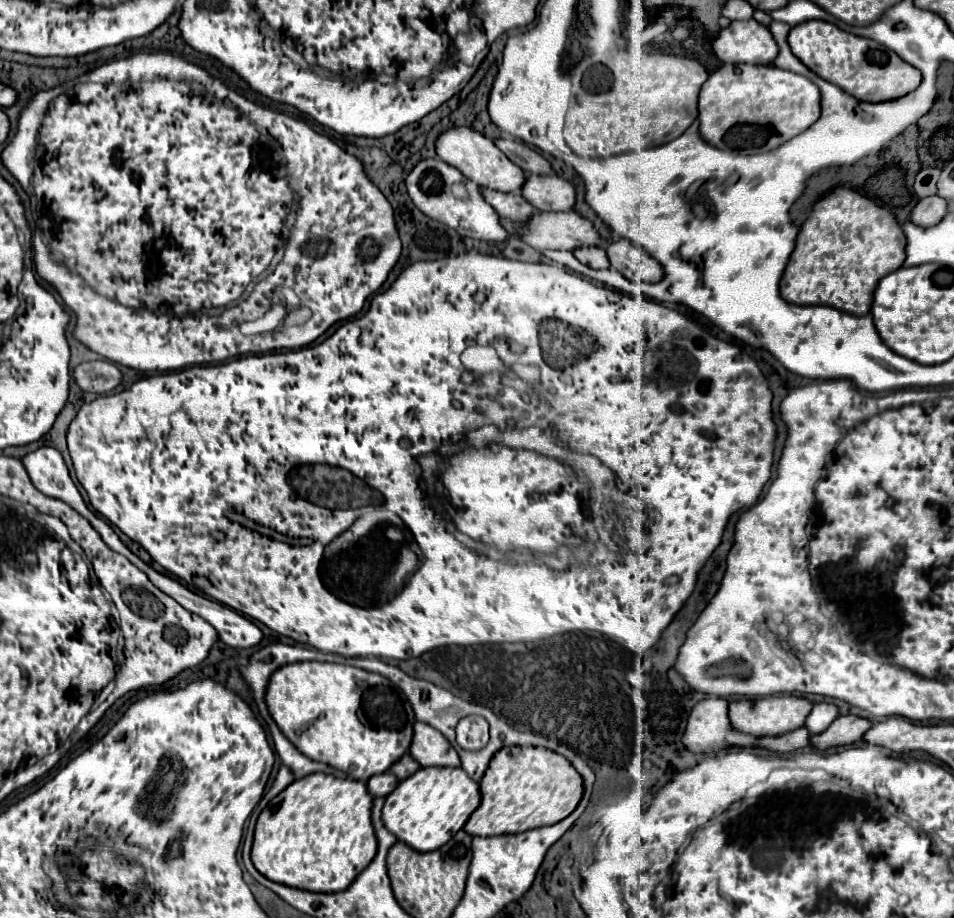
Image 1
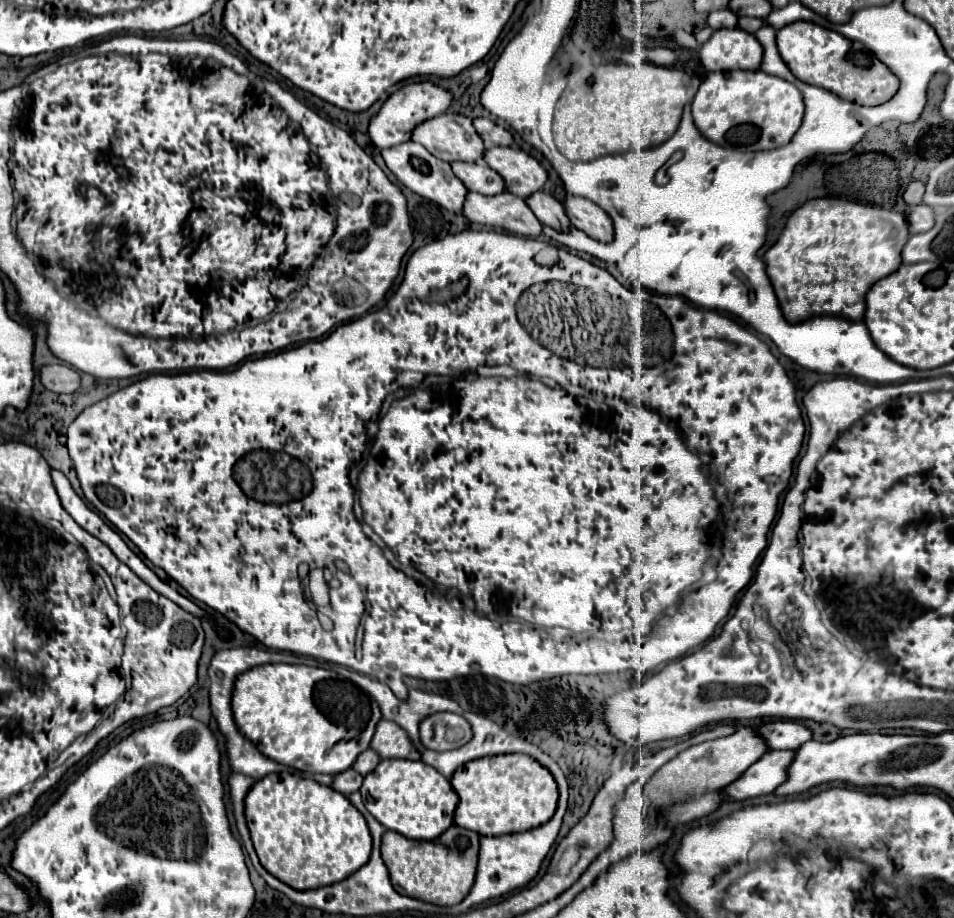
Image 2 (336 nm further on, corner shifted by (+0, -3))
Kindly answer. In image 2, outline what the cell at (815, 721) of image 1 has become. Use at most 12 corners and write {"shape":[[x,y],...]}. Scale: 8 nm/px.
{"shape":[[792,720],[760,726],[770,750],[796,750],[812,738]]}

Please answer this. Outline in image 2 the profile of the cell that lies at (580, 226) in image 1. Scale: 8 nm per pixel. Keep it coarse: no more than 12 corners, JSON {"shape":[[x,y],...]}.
{"shape":[[468,192],[462,212],[474,224],[526,238],[542,236],[528,204],[510,192]]}

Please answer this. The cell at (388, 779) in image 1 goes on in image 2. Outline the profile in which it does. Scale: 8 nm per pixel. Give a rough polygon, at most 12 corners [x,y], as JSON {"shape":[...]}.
{"shape":[[344,770],[334,778],[334,790],[344,796],[360,790],[364,776]]}

